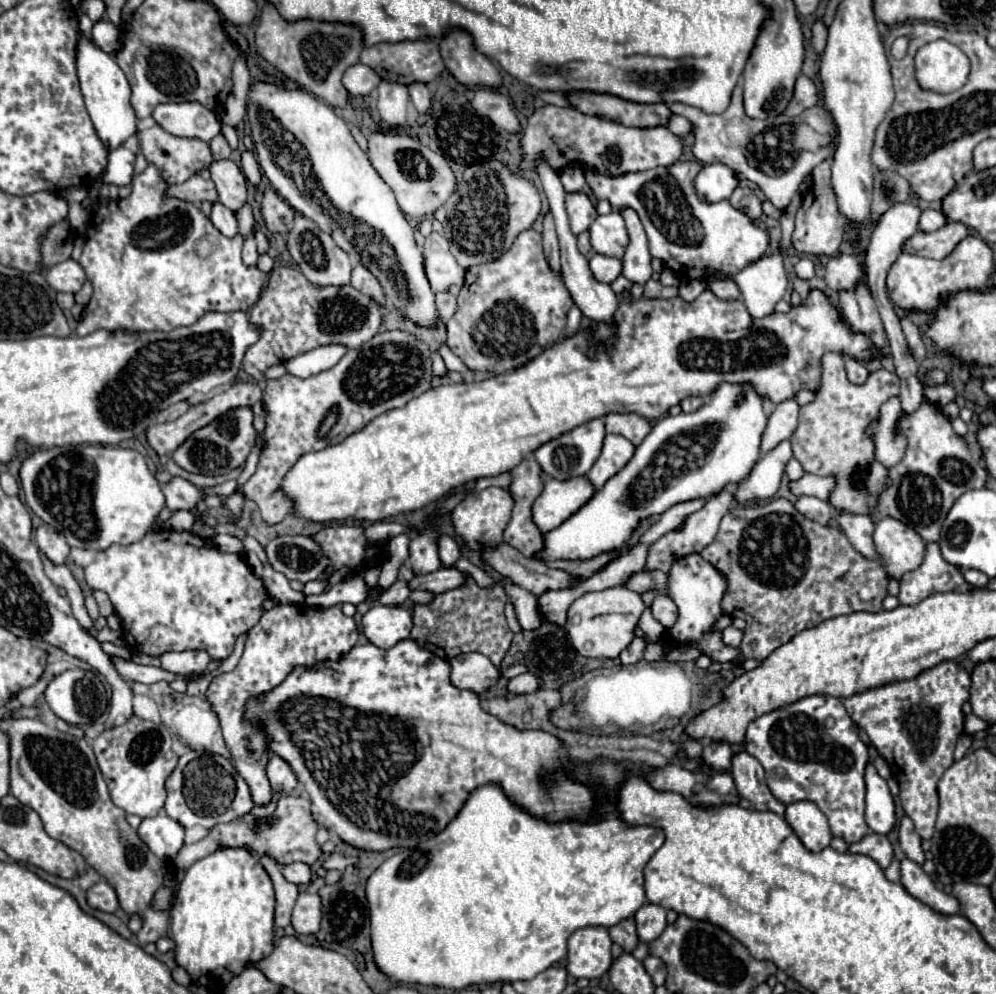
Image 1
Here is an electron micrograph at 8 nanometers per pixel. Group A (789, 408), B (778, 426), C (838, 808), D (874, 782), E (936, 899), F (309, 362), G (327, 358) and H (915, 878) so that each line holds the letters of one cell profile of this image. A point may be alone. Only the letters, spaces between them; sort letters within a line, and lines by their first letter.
A B
C
D
E H
F G

